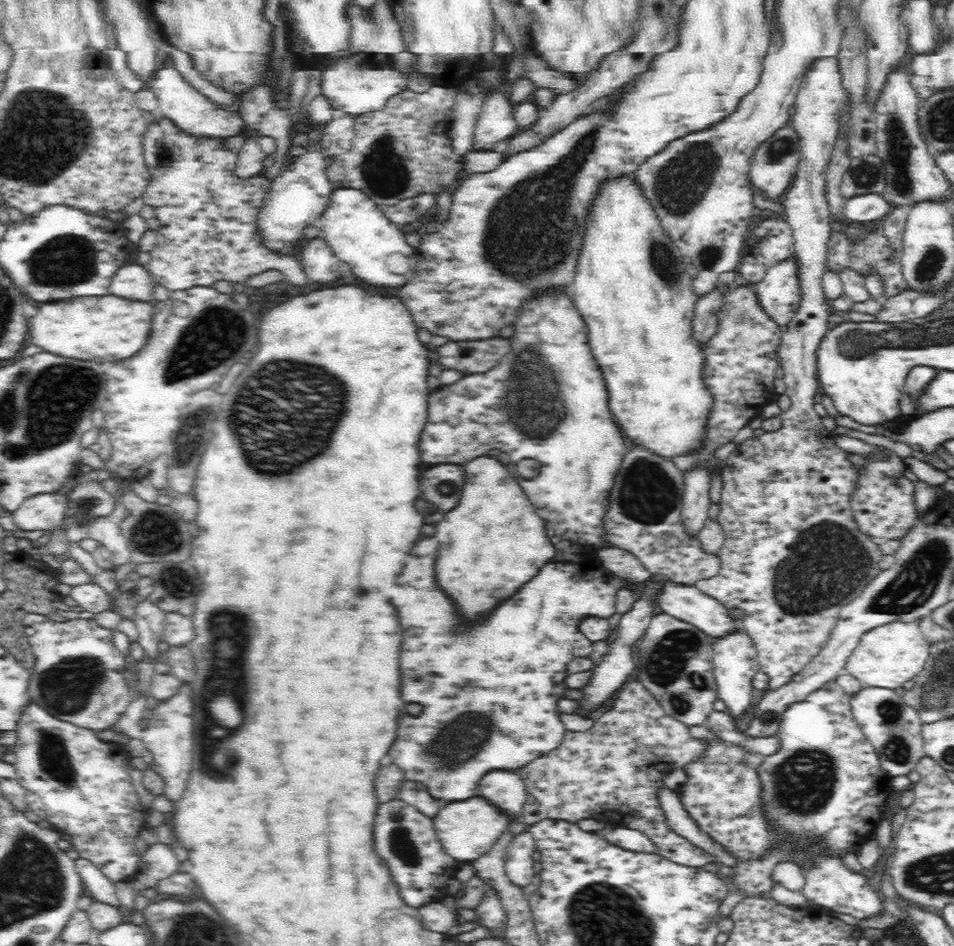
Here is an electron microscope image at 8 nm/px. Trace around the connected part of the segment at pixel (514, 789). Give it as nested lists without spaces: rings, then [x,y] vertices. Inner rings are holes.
[[[490,772],[480,780],[479,796],[485,798],[508,821],[516,821],[523,814],[527,791],[514,772]]]

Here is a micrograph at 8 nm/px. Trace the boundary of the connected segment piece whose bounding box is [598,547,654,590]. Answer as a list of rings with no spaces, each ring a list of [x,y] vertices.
[[[624,548],[602,549],[598,557],[606,570],[622,577],[634,590],[640,589],[648,579],[654,579],[654,575],[641,566],[636,556]]]

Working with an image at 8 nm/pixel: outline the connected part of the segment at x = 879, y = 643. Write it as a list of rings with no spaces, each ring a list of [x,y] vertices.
[[[896,621],[871,628],[861,634],[843,666],[843,673],[853,676],[863,687],[880,687],[895,690],[912,680],[928,665],[929,640],[922,636],[916,622]]]

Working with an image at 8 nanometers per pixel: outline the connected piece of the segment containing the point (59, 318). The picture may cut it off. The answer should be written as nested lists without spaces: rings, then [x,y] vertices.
[[[98,296],[96,300],[64,300],[42,304],[38,314],[28,322],[30,338],[42,350],[56,352],[64,358],[78,360],[124,360],[142,350],[152,332],[154,306],[140,300],[118,296]]]

